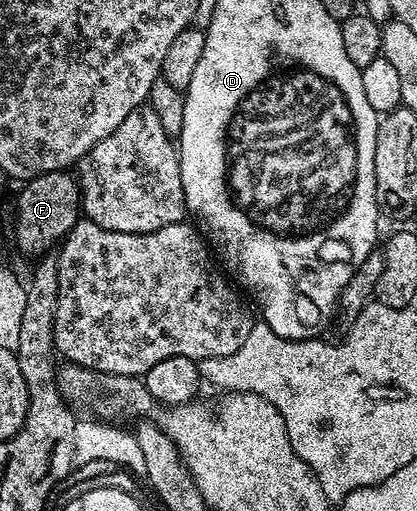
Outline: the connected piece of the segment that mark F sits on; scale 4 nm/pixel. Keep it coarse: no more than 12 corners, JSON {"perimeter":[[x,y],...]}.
{"perimeter":[[68,171],[21,184],[16,245],[31,259],[55,250],[78,220]]}

